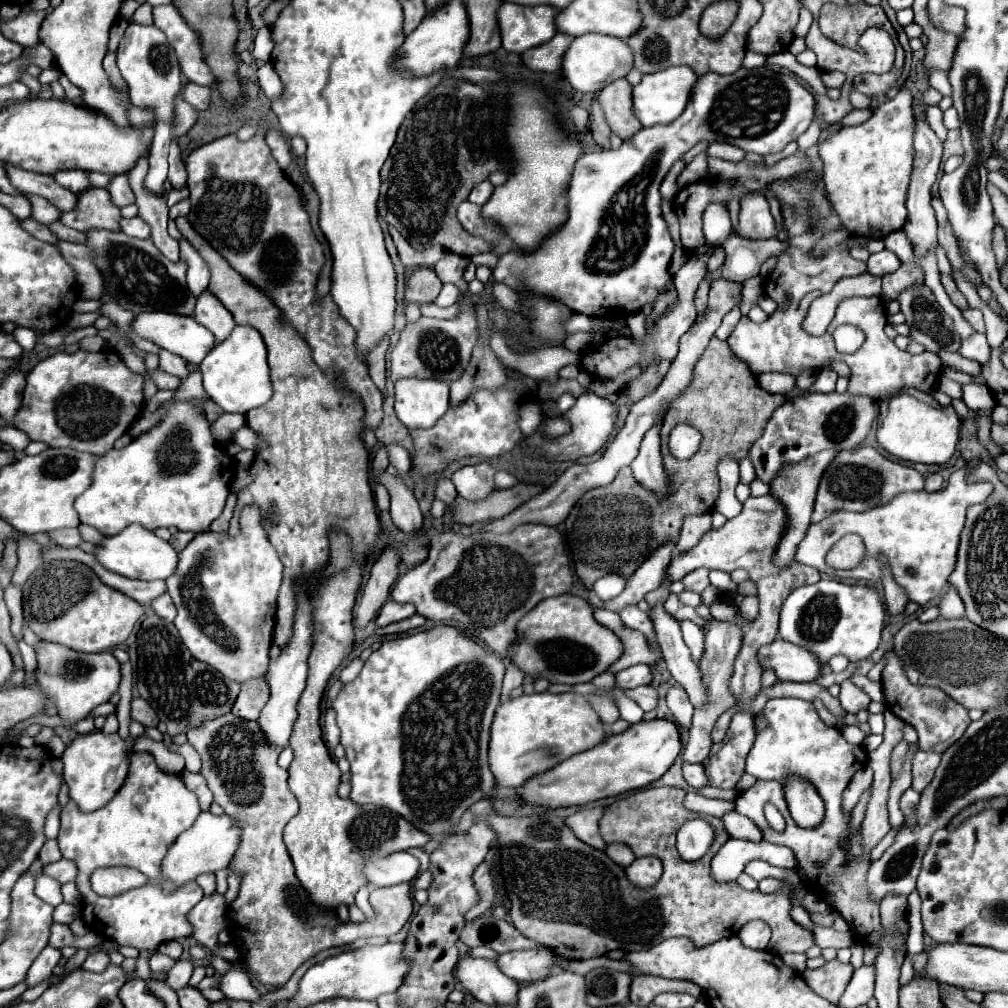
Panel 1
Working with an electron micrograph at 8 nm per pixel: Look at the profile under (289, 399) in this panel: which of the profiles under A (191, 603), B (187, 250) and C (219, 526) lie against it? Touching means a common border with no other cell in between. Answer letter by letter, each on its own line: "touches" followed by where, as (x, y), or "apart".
A: touches (278, 557)
B: touches (201, 258)
C: touches (234, 506)

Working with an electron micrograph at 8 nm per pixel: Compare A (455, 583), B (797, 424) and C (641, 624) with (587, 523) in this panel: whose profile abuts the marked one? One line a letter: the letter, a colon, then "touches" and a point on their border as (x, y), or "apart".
A: touches (570, 556)
B: touches (764, 426)
C: apart

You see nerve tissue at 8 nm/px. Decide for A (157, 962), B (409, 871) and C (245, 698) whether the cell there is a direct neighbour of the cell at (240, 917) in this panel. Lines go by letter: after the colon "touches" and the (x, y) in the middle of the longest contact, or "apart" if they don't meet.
A: apart
B: touches (392, 884)
C: touches (245, 718)

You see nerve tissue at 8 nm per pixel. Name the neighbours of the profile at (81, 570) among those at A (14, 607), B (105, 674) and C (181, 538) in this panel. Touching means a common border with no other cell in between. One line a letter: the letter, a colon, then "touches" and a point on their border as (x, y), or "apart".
A: touches (22, 604)
B: touches (73, 647)
C: apart

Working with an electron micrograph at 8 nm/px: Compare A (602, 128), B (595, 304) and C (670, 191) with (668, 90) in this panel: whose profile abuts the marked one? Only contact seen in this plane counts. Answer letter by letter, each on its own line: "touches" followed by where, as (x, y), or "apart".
A: apart
B: touches (680, 114)
C: apart

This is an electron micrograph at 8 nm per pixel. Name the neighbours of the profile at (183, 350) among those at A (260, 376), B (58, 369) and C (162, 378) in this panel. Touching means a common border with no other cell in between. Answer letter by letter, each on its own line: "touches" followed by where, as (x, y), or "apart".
A: touches (207, 354)
B: apart
C: apart

